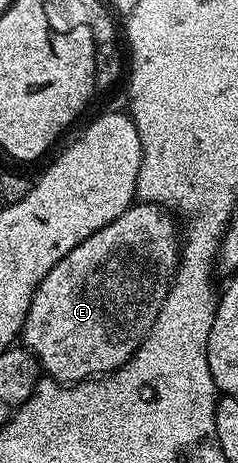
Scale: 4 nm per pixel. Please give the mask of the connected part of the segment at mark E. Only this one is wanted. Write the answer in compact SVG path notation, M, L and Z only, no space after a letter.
M135 202L130 205L128 210L124 210L124 214L120 214L120 218L108 222L108 226L104 226L104 230L96 230L96 234L84 238L84 242L80 242L80 246L72 249L43 278L40 286L34 292L32 306L26 315L20 340L24 347L38 359L39 369L49 379L58 381L59 385L62 386L81 384L87 380L102 378L109 373L117 372L119 368L124 367L133 358L134 351L138 349L142 340L150 333L150 327L153 326L160 314L162 303L166 300L175 271L180 263L180 228L174 225L173 219L175 220L175 217L167 209L157 204Z

